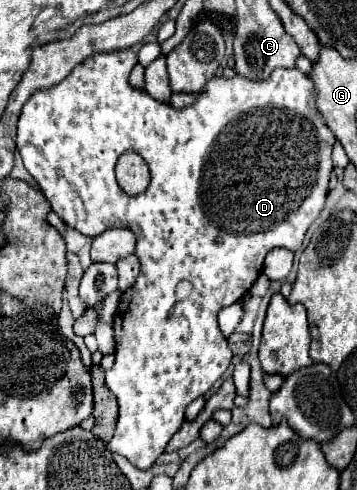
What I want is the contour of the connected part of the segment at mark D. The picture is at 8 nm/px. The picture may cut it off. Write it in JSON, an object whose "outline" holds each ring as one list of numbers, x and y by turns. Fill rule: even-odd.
{"outline":[[132,49,90,55,88,59,84,59,84,63,80,63,80,67,72,69,68,79,64,79,62,83,58,83,50,89,34,93,26,101,20,121,18,121,16,143,18,143,18,153,22,155,24,167,28,169,28,173,36,181,36,185,40,185,52,211,58,213,58,217,68,227,84,233,86,237,96,237,104,229,126,227,126,229,134,231,134,235,138,239,136,257,140,261,140,275,138,275,136,283,126,293,122,293,120,307,118,307,118,313,114,319,116,361,114,361,114,367,110,371,106,371,106,385,116,395,118,405,120,405,116,433,114,433,112,441,108,443,108,449,112,453,126,457,132,465,136,465,140,469,148,469,164,453,168,441,184,423,184,409,188,407,188,403,194,401,196,397,206,395,210,391,210,387,224,375,224,371,230,365,232,351,228,347,226,337,218,329,218,321,216,321,218,311,226,305,240,301,250,291,252,283,258,279,258,275,262,271,262,263,264,263,264,257,268,255,268,251,272,251,276,247,284,247,288,251,298,251,302,247,304,235,306,235,308,227,312,225,312,221,320,215,326,195,328,195,328,181,330,181,330,173,334,169,332,147,336,143,336,137,328,129,320,111,316,109,316,87,314,87,312,79,298,69,292,69,292,71,276,69,268,79,264,79,264,83,252,83,250,79,244,79,240,75,234,75,230,79,214,77,204,85,200,97,192,105,188,105,184,109,174,109,170,103,156,103,156,99,152,99,146,91,134,89,128,83,128,75,136,63,138,63,138,55],[126,151,136,151,138,155,142,155,152,173,150,187,140,195,126,195,114,177,116,161]]}

